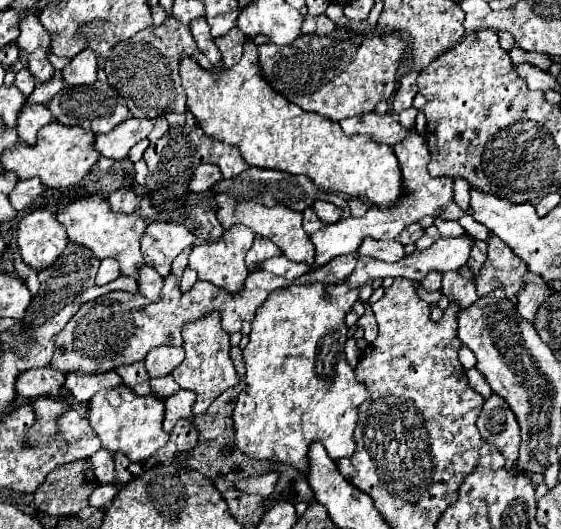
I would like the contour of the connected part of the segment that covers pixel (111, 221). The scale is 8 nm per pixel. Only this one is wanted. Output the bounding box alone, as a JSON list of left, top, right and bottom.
[58,197,146,279]

